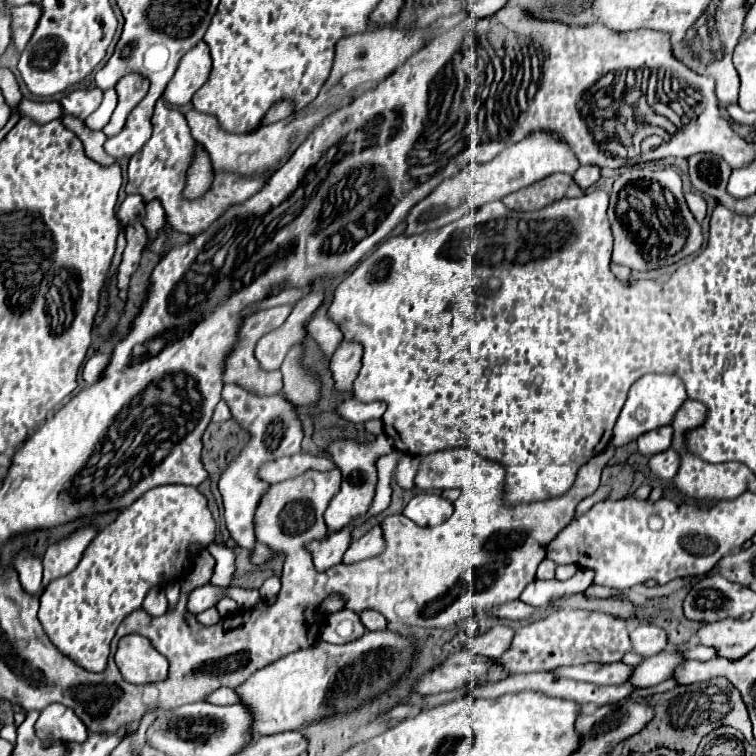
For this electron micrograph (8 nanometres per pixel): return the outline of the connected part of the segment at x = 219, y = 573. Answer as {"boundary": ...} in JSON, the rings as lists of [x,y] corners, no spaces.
{"boundary":[[[213,547],[209,553],[215,557],[215,573],[211,577],[211,585],[229,587],[235,573],[235,554],[232,548]]]}

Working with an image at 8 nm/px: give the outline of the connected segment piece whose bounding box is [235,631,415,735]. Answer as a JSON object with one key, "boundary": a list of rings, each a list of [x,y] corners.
{"boundary":[[[369,631],[361,639],[345,645],[319,641],[313,647],[295,651],[279,661],[255,671],[235,689],[239,701],[251,711],[251,735],[273,735],[299,729],[315,719],[345,713],[385,693],[413,659],[413,643],[399,633]]]}

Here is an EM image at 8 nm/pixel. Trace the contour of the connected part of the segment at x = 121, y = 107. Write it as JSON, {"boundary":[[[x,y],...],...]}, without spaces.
{"boundary":[[[129,73],[115,85],[119,103],[117,103],[113,115],[111,115],[111,121],[103,127],[103,133],[107,137],[113,137],[123,129],[127,115],[147,95],[147,89],[149,89],[149,81],[139,73]]]}

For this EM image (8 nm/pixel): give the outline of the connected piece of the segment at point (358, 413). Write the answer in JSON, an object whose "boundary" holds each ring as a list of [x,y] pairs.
{"boundary":[[[347,397],[343,403],[335,405],[335,413],[351,423],[365,423],[369,419],[381,419],[385,409],[387,407],[383,401],[363,403],[363,401],[357,401],[355,397]]]}

